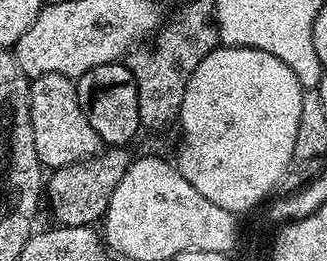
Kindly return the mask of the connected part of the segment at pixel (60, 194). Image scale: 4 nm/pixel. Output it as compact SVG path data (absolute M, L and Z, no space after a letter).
M105 148L85 159L70 166L59 166L47 178L47 202L53 205L53 214L63 226L93 226L100 223L109 210L109 201L119 188L127 172L131 155L125 148Z

